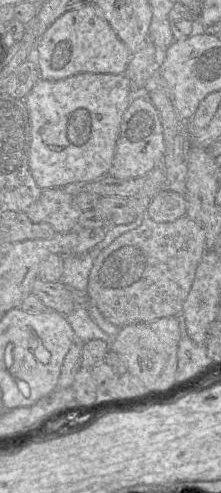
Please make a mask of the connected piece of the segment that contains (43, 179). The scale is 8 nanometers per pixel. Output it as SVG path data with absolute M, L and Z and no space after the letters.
M81 73L66 79L39 79L25 97L31 122L29 168L42 190L82 185L109 173L122 117L133 99L124 74Z

